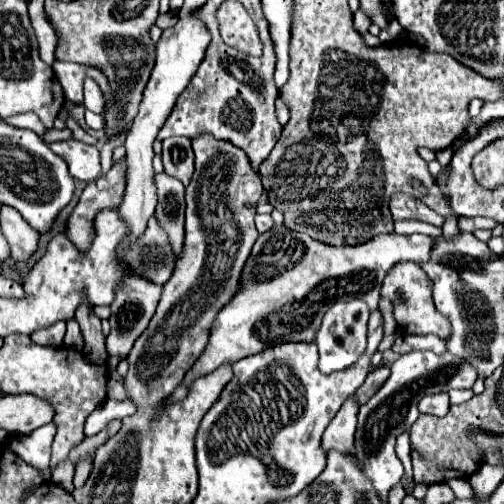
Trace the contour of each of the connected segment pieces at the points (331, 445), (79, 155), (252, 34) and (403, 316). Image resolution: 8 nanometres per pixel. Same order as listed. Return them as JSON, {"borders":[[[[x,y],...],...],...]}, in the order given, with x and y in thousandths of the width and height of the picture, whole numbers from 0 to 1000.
{"borders":[[[[698,788],[675,808],[675,815],[667,819],[667,827],[655,835],[655,843],[639,863],[639,891],[647,899],[659,891],[683,903],[698,899],[698,875],[706,855],[706,815],[710,815],[710,804]]],[[[135,276],[135,280],[99,284],[99,296],[131,319],[131,327],[139,335],[139,347],[147,355],[187,359],[198,347],[194,292],[171,288],[171,284],[151,280],[151,276]]],[[[444,2],[429,18],[429,38],[437,50],[437,69],[448,89],[500,113],[520,109],[520,85],[516,85],[508,50],[476,6]]],[[[790,522],[778,530],[778,538],[766,546],[762,565],[758,565],[758,589],[770,593],[782,605],[782,633],[790,649],[806,665],[869,665],[873,673],[889,669],[889,637],[881,625],[865,617],[865,605],[857,601],[857,569],[853,569],[853,550],[837,538],[833,526],[825,522]]]]}

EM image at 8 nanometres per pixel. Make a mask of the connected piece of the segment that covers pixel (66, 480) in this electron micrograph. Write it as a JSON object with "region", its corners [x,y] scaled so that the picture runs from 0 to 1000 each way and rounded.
{"region":[[[131,911],[127,919],[119,919],[119,927],[111,927],[111,931],[103,935],[103,954],[107,954],[115,966],[127,966],[135,978],[147,974],[143,950],[147,950],[147,927],[143,927],[139,911]]]}

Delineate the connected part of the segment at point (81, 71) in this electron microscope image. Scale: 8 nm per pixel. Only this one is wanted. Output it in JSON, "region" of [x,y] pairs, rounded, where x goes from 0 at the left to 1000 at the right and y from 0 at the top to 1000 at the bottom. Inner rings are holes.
{"region":[[[107,121],[103,129],[115,161],[123,165],[127,173],[127,185],[135,188],[135,196],[151,208],[163,208],[163,169],[167,169],[167,157],[187,157],[198,173],[198,181],[206,185],[206,192],[218,192],[222,188],[222,177],[218,177],[218,161],[214,153],[190,137],[190,133],[175,133],[175,129],[155,129],[155,125],[127,125],[127,121]]]}

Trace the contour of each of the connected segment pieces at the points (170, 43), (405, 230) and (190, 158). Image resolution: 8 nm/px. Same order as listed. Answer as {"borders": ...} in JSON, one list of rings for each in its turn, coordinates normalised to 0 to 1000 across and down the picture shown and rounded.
{"borders":[[[[357,30],[357,42],[337,54],[325,58],[321,77],[310,85],[310,129],[302,137],[302,149],[286,173],[286,188],[278,200],[278,216],[274,228],[258,252],[258,264],[250,272],[250,371],[246,371],[246,387],[242,387],[242,403],[234,411],[234,423],[242,431],[242,438],[250,442],[254,458],[258,458],[258,478],[266,482],[270,474],[278,474],[294,450],[294,435],[306,427],[310,415],[310,371],[302,363],[302,284],[317,260],[317,252],[325,248],[325,236],[333,236],[341,212],[349,208],[353,188],[365,181],[365,173],[373,173],[381,145],[389,145],[393,125],[405,117],[405,101],[413,93],[413,77],[417,65],[413,58],[385,34],[369,34]]],[[[786,438],[786,462],[794,466],[817,466],[817,462],[837,462],[837,466],[873,466],[873,450],[833,442],[833,438]]],[[[333,272],[321,280],[325,339],[373,367],[385,339],[385,300],[373,272]]]]}

